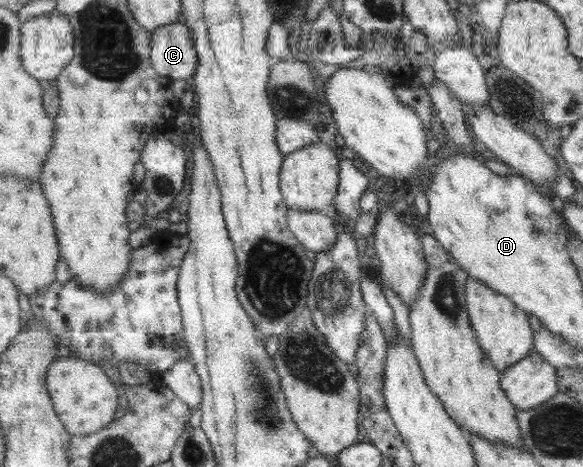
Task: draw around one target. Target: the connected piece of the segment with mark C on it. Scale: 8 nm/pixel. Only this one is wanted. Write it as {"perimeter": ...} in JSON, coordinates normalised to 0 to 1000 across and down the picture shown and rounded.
{"perimeter":[[[314,45],[271,58],[261,75],[259,128],[271,158],[297,171],[331,167],[341,137],[333,71]]]}

